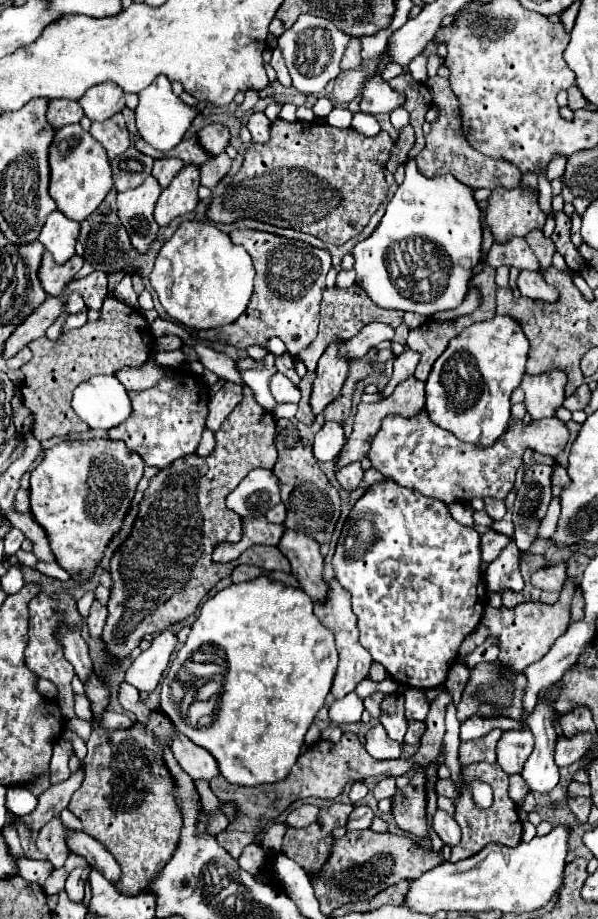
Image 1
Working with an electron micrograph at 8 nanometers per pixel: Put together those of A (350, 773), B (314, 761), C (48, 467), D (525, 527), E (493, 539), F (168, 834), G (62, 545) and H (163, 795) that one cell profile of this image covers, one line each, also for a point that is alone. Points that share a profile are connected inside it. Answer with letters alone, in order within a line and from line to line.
A B
C G
D
E
F H

